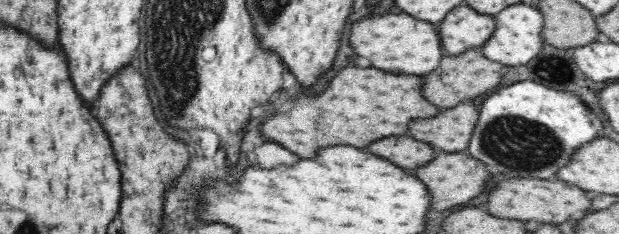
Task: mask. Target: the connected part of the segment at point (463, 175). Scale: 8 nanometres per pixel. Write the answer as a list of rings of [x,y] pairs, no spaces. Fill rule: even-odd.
[[[465,151],[457,153],[439,153],[439,157],[435,157],[429,165],[421,167],[415,171],[415,175],[427,185],[427,189],[433,195],[433,205],[431,209],[435,211],[443,211],[461,203],[467,203],[471,199],[475,199],[477,195],[485,193],[487,185],[491,183],[491,172],[489,168],[471,154],[463,155]]]

